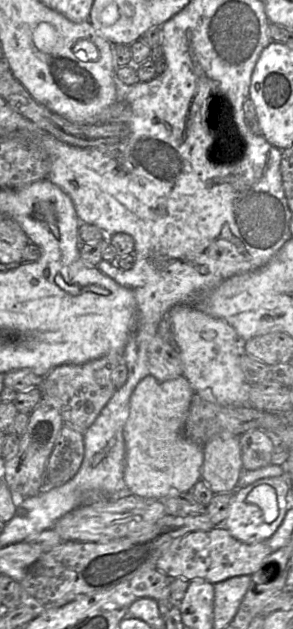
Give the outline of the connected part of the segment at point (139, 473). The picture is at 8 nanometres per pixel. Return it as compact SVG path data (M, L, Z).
M149 374L135 387L130 398L129 417L123 431L125 441L124 481L129 493L143 498L161 500L173 492L189 492L201 480L203 446L187 439L183 432L194 394L195 391L185 376L159 381Z

